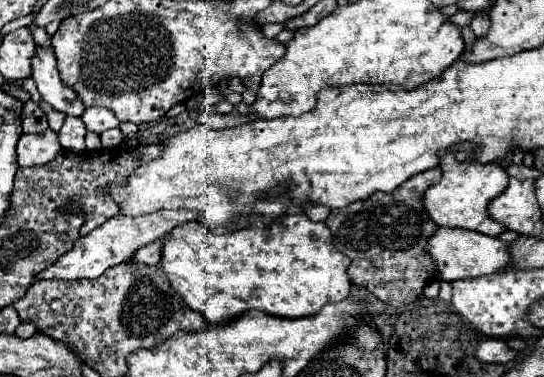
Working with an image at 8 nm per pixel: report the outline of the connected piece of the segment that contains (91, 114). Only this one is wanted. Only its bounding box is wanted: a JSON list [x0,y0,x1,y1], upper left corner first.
[80,108,120,134]

